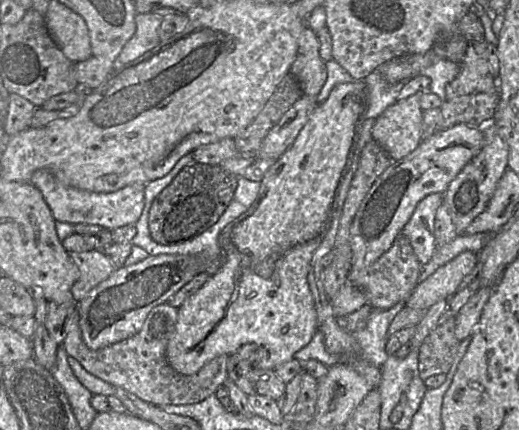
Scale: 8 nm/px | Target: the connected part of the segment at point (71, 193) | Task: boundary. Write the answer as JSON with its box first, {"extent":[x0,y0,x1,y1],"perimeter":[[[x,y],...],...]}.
{"extent":[30,169,145,230],"perimeter":[[[37,169],[30,178],[30,183],[43,195],[56,221],[75,224],[99,225],[107,230],[133,225],[139,220],[144,209],[145,185],[134,183],[110,193],[95,193],[71,186],[48,169]]]}

